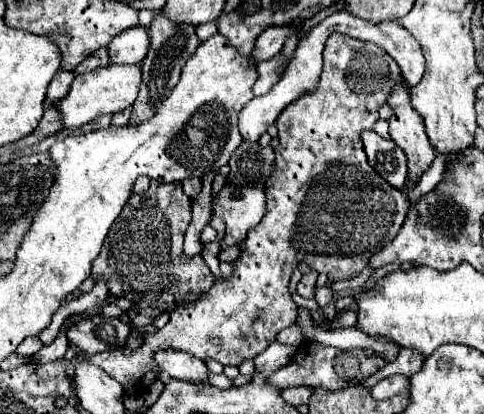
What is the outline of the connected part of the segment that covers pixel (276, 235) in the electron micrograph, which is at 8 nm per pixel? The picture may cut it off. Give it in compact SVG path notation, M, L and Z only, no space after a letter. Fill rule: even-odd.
M332 33L324 49L324 69L318 91L296 99L276 121L280 145L276 147L276 171L266 183L268 211L266 217L254 229L250 229L242 241L242 257L232 263L232 277L216 279L214 289L210 289L206 297L198 297L194 305L186 305L186 309L174 309L170 313L170 321L162 329L144 335L144 343L134 355L124 355L122 349L114 349L90 355L88 361L120 381L126 393L138 391L138 395L146 393L160 373L160 367L154 361L154 351L158 349L174 347L188 351L202 361L216 359L222 365L240 365L244 359L254 359L258 353L262 353L284 327L294 325L298 305L292 301L288 283L298 261L306 261L312 267L324 267L330 281L356 277L368 265L370 257L382 251L386 243L398 235L398 229L406 219L406 209L410 209L408 197L378 177L378 173L368 165L360 141L360 133L364 129L374 129L374 123L380 119L378 109L386 105L390 89L400 83L404 83L400 69L384 49L348 35Z

